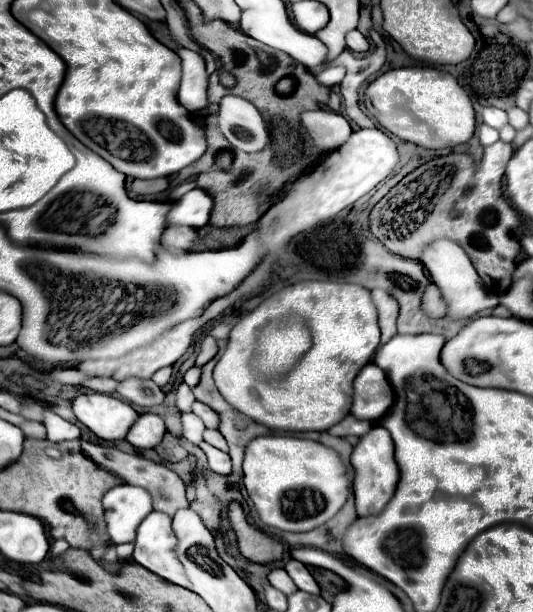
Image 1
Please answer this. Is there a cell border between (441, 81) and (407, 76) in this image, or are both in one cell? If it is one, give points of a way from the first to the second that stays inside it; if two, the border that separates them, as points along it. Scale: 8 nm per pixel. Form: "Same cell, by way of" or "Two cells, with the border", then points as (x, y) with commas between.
Same cell, by way of (422, 84)

